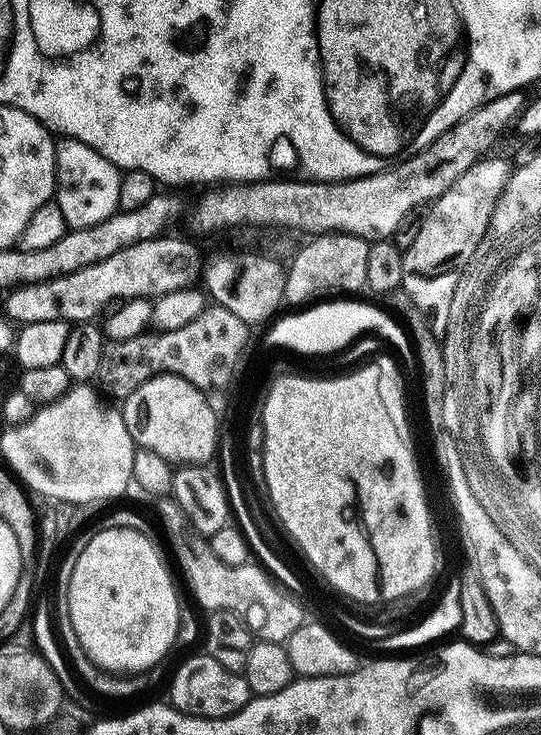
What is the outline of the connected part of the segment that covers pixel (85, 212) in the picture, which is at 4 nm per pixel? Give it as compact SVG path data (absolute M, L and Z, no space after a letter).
M64 138L56 146L55 203L60 209L69 229L94 227L115 215L120 208L121 169L116 167L98 150L71 138Z

